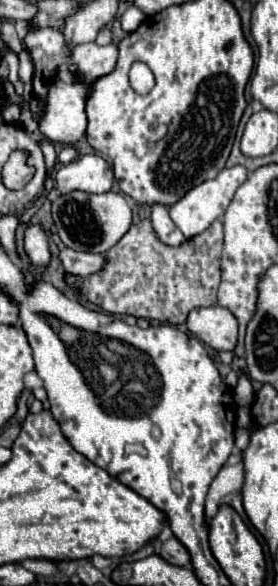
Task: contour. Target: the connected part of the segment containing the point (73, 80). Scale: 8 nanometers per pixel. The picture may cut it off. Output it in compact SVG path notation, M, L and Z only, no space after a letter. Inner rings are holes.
M53 28L29 30L25 36L25 48L29 50L35 66L33 92L45 104L43 116L39 120L39 132L53 144L77 144L85 134L87 116L85 116L85 98L89 94L89 84L99 76L109 74L117 62L117 46L99 46L79 44L69 48L63 40L63 34Z

